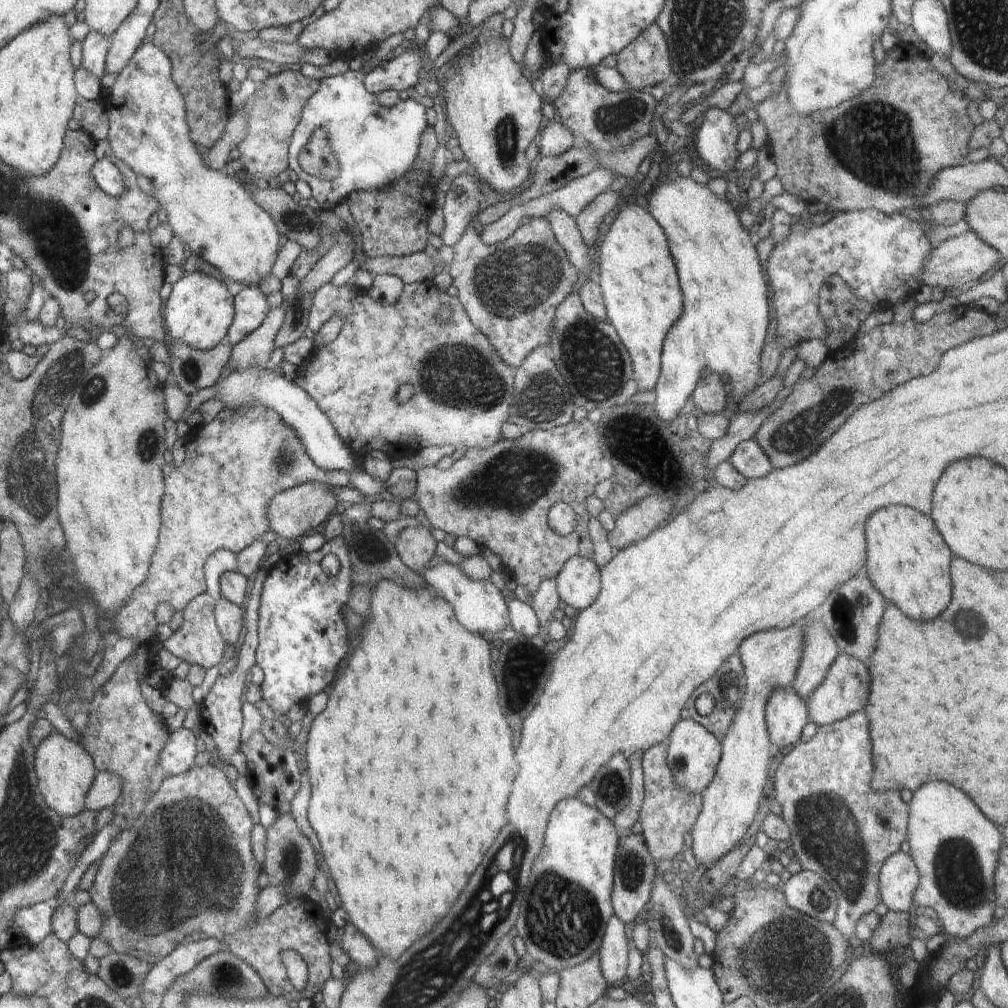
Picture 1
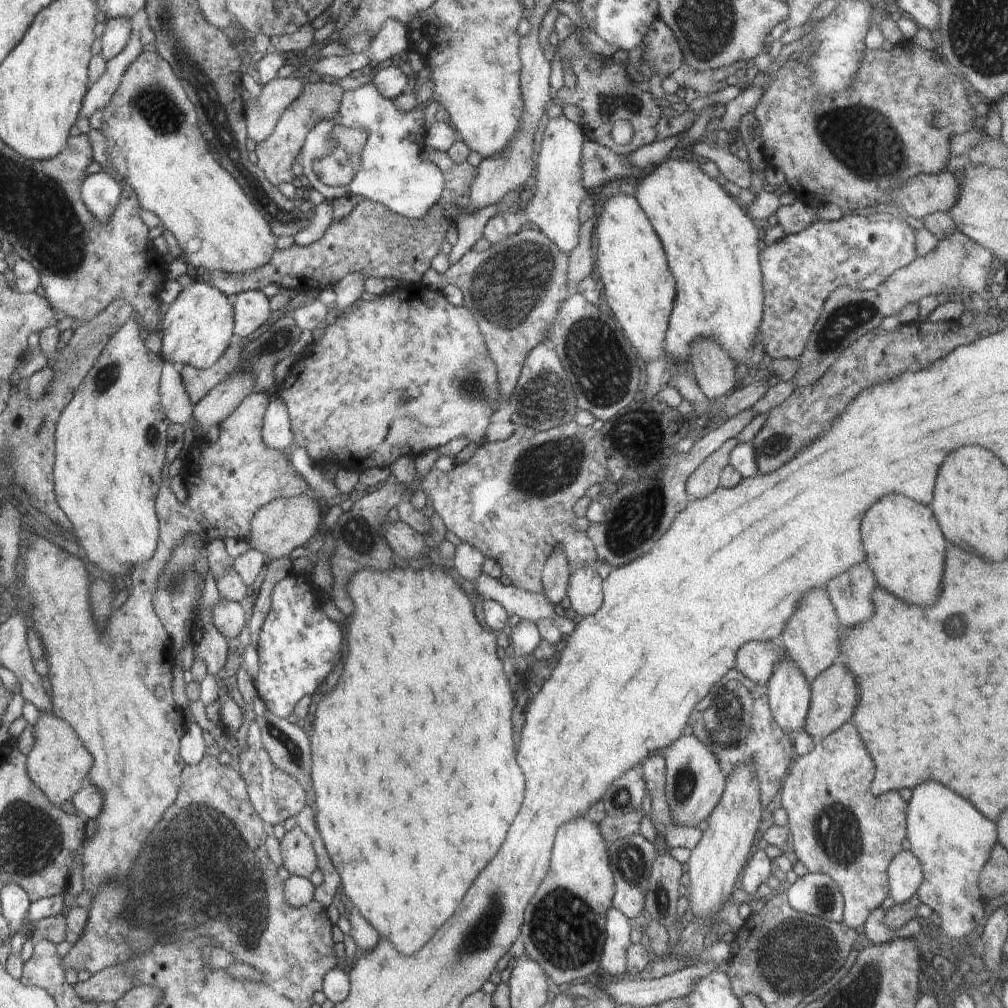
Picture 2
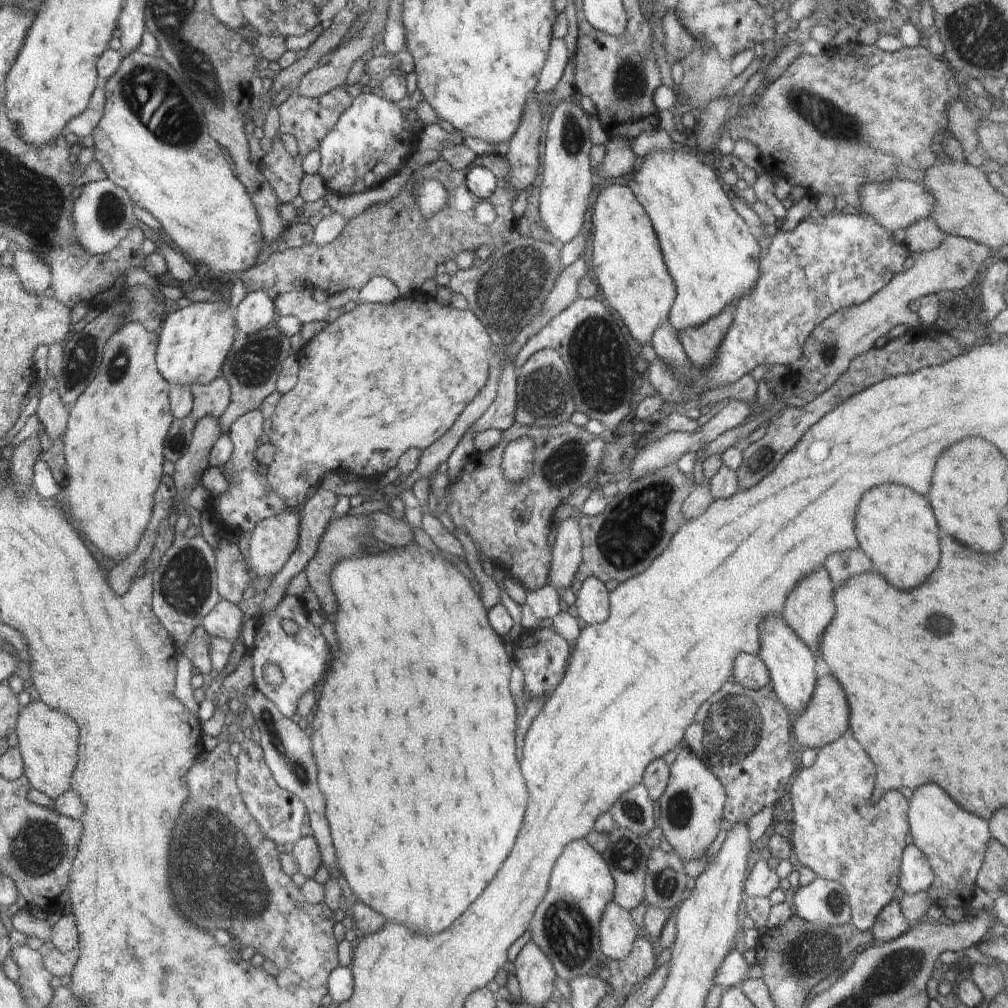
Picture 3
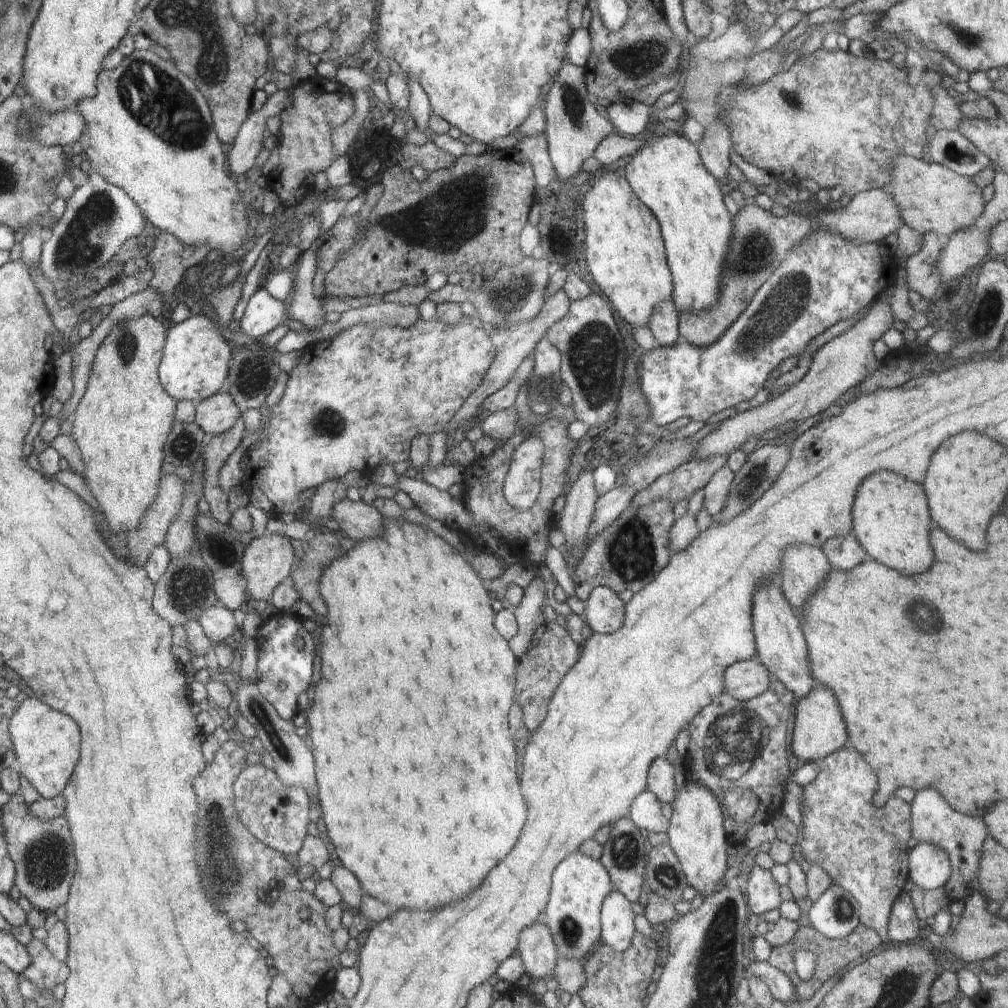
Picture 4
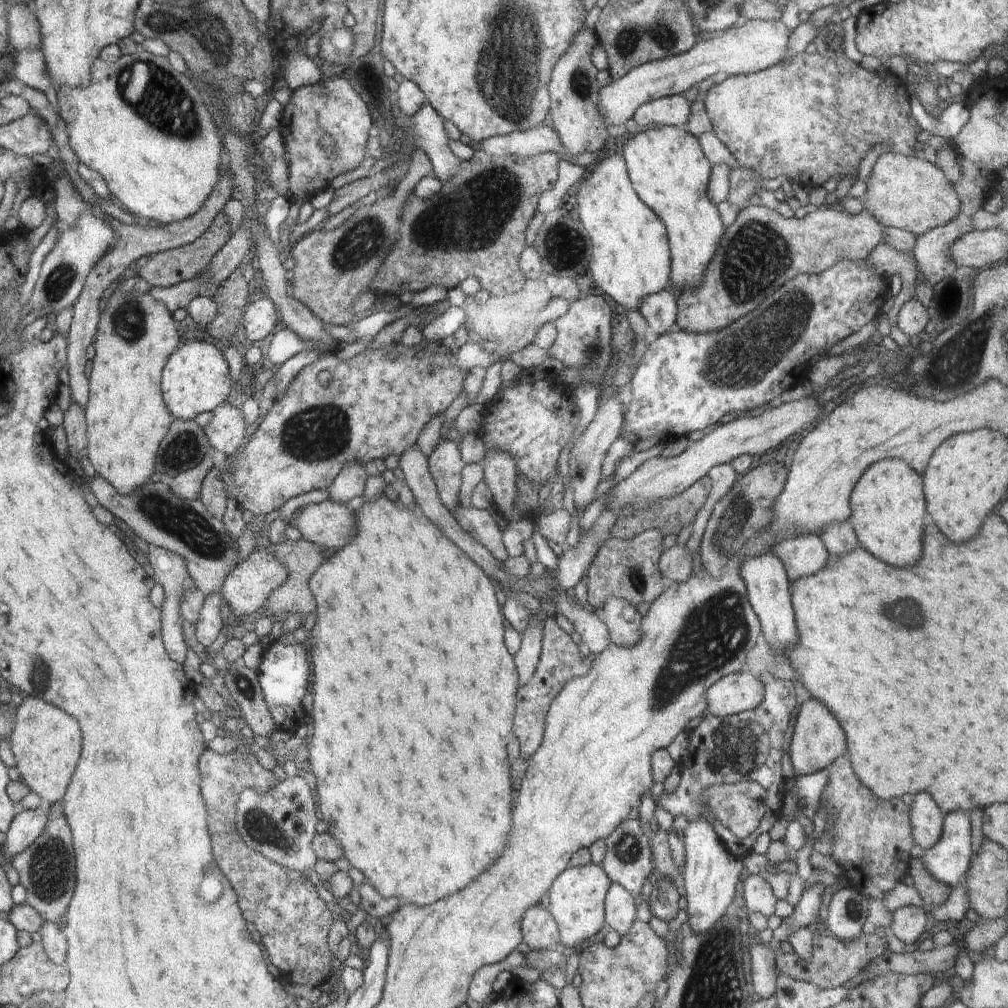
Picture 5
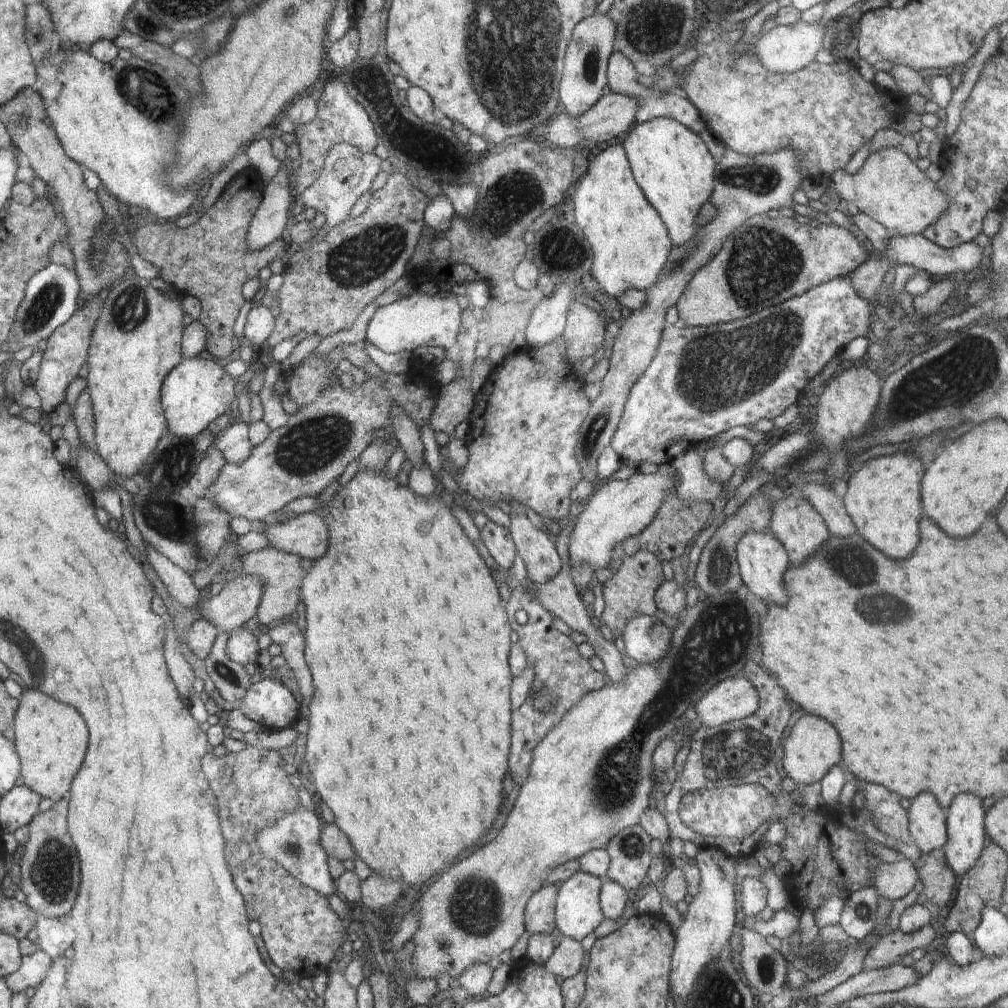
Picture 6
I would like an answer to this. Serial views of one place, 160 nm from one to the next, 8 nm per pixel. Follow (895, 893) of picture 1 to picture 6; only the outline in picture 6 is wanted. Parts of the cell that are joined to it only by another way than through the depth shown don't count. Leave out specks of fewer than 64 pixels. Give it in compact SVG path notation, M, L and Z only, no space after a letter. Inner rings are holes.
M958 794L950 803L946 811L947 843L942 847L948 866L958 874L964 874L970 870L981 855L982 849L988 840L985 831L985 814L982 807L983 800L973 794Z

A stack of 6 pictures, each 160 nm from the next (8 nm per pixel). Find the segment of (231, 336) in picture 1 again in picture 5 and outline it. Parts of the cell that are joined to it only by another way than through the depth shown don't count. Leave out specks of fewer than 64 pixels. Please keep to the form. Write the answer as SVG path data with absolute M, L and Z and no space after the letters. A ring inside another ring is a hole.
M266 294L260 300L250 304L245 312L245 321L243 327L245 338L250 342L260 342L264 340L278 322L276 310L272 306L272 301Z

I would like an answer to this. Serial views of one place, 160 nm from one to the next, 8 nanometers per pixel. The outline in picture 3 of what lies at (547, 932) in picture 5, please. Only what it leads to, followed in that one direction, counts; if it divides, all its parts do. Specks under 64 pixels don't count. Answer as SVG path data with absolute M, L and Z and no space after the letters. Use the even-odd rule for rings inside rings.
M529 941L520 950L514 969L522 1001L532 1006L544 1006L551 1000L557 975L550 960L534 942Z

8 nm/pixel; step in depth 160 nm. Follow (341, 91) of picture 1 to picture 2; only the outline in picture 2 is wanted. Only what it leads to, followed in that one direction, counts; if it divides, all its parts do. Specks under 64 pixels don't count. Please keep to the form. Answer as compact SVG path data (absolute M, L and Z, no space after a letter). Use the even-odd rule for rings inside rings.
M370 81L368 84L343 90L338 115L330 120L320 120L313 130L310 130L302 146L302 154L298 163L302 165L303 174L310 181L311 187L318 191L326 201L343 197L344 194L360 196L372 202L405 215L407 218L422 218L442 197L445 190L444 172L436 164L420 156L420 146L424 146L424 109L414 106L410 112L396 112L394 101L383 98ZM336 124L362 128L366 130L366 141L361 153L360 170L354 179L346 186L327 187L312 175L311 166L316 158L324 156L326 145L332 143L329 130Z

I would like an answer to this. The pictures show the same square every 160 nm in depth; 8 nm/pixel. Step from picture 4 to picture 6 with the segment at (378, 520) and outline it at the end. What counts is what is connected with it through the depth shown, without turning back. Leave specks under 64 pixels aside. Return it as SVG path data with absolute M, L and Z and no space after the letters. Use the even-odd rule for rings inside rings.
M318 511L296 518L267 521L265 529L258 530L268 538L269 546L283 553L299 556L302 560L316 560L328 550L328 530Z

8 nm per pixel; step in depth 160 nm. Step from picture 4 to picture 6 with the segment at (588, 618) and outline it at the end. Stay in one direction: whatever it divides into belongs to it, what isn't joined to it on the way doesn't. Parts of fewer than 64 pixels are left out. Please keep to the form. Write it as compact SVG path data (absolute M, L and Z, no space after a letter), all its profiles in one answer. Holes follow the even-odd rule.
M637 615L625 626L620 648L639 664L657 665L671 647L672 630L650 615Z

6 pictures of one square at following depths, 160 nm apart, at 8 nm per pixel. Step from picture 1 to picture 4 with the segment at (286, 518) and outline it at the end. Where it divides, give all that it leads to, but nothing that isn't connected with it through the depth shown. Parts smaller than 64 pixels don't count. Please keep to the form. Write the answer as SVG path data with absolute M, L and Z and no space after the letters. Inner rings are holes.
M268 531L260 536L254 538L245 550L241 559L242 576L246 578L246 593L250 604L252 601L264 600L264 602L271 602L273 592L276 586L282 583L286 576L290 575L292 570L292 562L294 562L294 552L290 542L286 540L288 536L277 534L269 534Z

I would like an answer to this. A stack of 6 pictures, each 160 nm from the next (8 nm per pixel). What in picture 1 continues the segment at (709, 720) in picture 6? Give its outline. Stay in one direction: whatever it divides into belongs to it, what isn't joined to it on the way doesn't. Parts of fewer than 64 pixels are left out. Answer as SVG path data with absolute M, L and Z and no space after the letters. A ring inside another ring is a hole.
M809 617L788 628L762 630L748 636L737 649L744 666L747 694L732 724L721 739L721 756L712 782L702 792L702 808L692 826L692 852L700 866L714 866L726 852L745 839L744 834L759 812L760 799L768 784L771 760L769 736L764 722L766 705L776 688L791 686L806 650L806 626Z

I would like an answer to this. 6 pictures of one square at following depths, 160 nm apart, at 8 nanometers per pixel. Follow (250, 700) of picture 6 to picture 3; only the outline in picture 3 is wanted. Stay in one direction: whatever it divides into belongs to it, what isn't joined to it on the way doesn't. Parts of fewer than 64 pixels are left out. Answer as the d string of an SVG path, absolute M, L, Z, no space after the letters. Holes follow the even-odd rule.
M285 594L282 601L272 610L270 620L263 622L258 635L254 638L254 645L249 654L254 663L254 686L255 688L278 708L278 711L287 718L292 718L296 712L296 704L300 700L300 696L314 688L324 672L326 672L326 660L328 660L328 646L326 640L320 632L320 628L312 626L308 622L302 600L298 596ZM284 620L292 620L298 625L295 635L288 635L282 628ZM268 665L276 665L283 673L284 680L278 686L273 686L266 682L264 677L265 669Z

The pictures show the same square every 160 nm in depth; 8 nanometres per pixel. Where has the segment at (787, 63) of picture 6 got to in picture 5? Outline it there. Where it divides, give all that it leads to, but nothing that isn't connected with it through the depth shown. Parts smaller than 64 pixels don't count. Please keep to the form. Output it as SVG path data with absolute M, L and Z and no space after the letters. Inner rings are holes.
M747 21L739 27L714 35L712 40L696 43L689 51L665 59L650 61L633 68L599 90L599 111L606 126L609 124L631 124L635 111L647 102L680 95L690 87L696 87L706 77L716 72L747 75L757 73L784 61L789 50L792 29L783 21Z

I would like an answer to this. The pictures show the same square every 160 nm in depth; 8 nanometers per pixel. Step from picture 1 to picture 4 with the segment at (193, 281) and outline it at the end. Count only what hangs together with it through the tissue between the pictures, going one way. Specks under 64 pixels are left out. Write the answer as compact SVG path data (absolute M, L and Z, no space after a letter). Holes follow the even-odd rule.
M203 313L175 324L170 322L165 354L161 359L161 382L174 402L190 400L194 405L216 394L222 382L229 376L228 360L232 356L230 346L220 334L220 326L214 326Z

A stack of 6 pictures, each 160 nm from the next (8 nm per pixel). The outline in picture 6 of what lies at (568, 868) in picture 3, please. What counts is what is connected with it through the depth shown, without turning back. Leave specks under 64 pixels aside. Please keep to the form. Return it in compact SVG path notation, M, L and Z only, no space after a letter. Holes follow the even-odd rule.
M578 871L566 879L560 888L557 888L555 926L558 936L581 941L587 934L596 930L605 918L599 903L601 886L602 880L598 877Z

